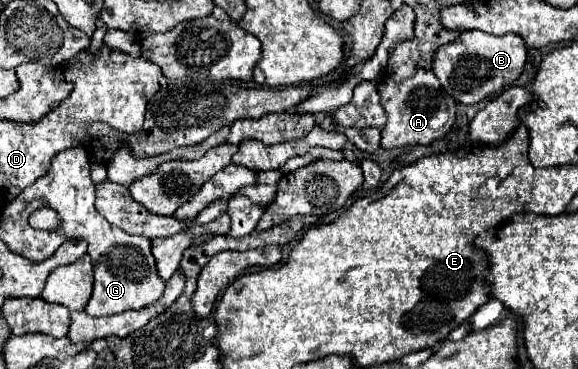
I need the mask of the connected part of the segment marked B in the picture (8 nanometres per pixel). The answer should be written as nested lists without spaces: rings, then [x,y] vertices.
[[[466,31],[456,41],[438,47],[432,53],[432,59],[434,59],[432,61],[434,75],[440,79],[442,87],[454,97],[454,101],[458,101],[462,105],[476,105],[482,99],[502,91],[504,87],[510,87],[520,77],[524,63],[526,63],[526,45],[516,33],[508,33],[508,35],[498,37],[498,35],[488,35],[484,31]]]

